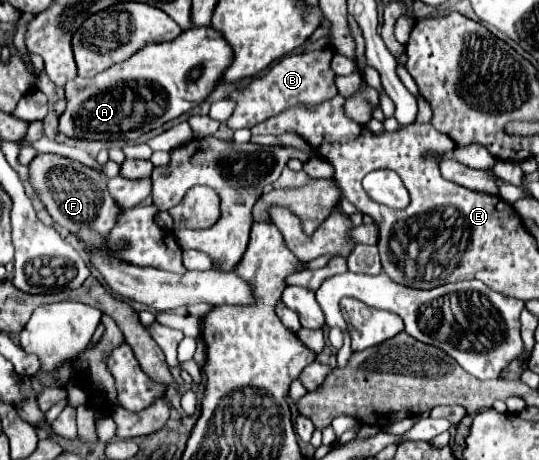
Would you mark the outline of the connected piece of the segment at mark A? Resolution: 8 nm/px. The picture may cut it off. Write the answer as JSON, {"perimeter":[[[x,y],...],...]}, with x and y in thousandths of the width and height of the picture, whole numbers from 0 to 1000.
{"perimeter":[[[365,59],[340,67],[328,85],[310,93],[288,93],[258,107],[250,124],[221,141],[206,141],[176,167],[143,167],[121,185],[124,237],[109,254],[109,285],[139,302],[169,307],[254,307],[262,293],[302,276],[306,267],[351,246],[358,233],[373,228],[384,207],[399,193],[410,159],[429,141],[429,102],[410,72],[388,59]]]}

